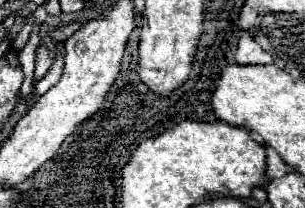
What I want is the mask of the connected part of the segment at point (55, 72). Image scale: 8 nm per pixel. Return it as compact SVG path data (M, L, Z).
M61 41L55 43L56 58L53 61L52 66L49 68L48 72L36 85L35 91L38 95L42 96L48 89L53 87L62 76L62 71L64 67L64 46Z

